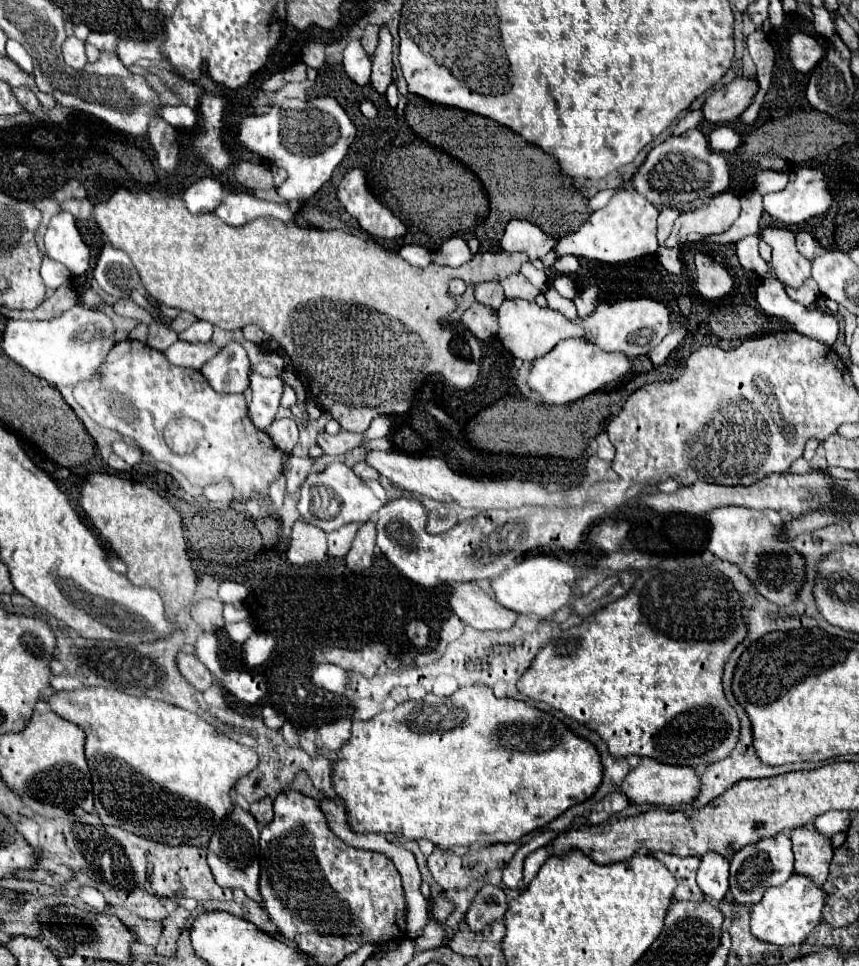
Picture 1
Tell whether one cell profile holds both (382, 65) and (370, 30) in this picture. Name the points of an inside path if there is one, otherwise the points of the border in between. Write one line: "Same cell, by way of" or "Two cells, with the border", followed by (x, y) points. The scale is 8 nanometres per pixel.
Two cells, with the border (372, 59), (373, 53), (375, 53), (375, 51), (377, 50), (377, 45), (379, 45), (379, 31), (381, 29), (380, 26)

